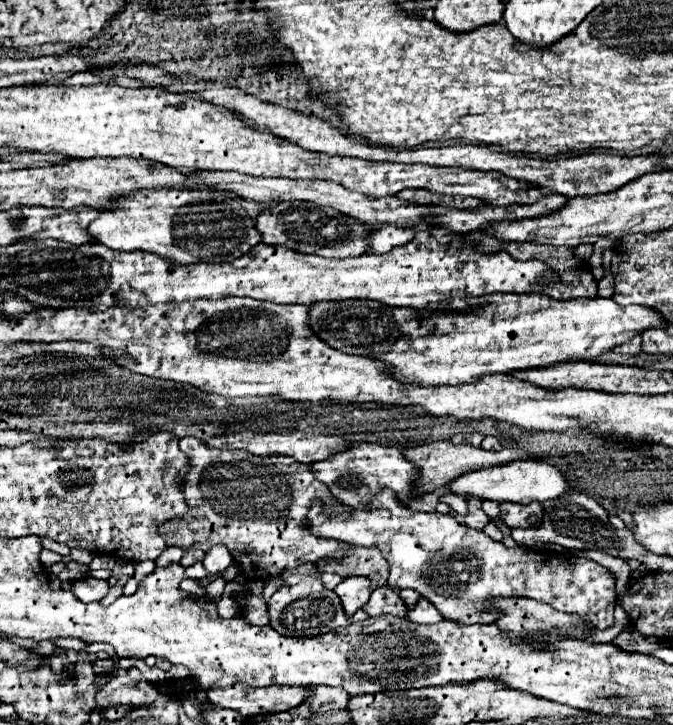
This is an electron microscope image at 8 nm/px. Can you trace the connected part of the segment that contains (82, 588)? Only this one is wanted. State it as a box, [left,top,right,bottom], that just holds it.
[72,577,108,603]

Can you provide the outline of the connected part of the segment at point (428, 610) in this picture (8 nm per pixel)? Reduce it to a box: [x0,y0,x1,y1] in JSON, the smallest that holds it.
[408,597,444,623]

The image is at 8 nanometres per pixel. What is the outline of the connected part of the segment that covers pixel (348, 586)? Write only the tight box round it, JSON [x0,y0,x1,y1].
[334,575,372,617]

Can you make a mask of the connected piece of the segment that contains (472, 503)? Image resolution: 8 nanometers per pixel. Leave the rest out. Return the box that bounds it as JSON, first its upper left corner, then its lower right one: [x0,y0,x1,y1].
[464,495,490,531]

